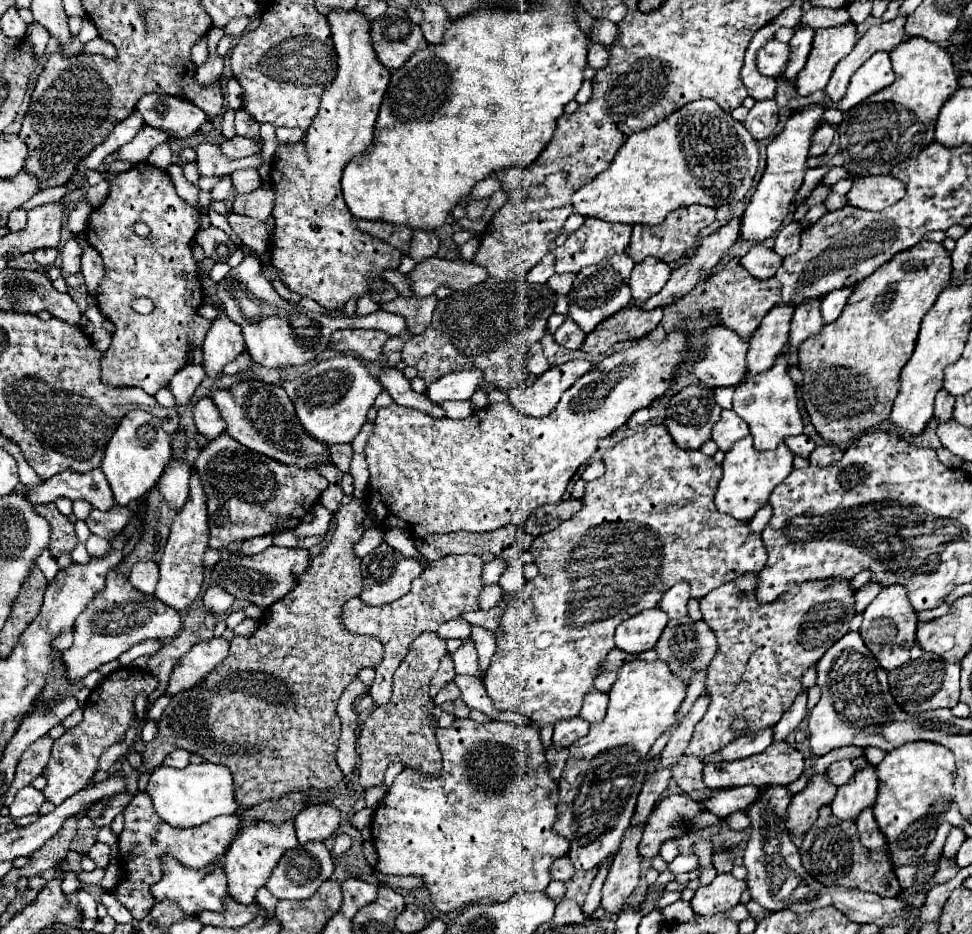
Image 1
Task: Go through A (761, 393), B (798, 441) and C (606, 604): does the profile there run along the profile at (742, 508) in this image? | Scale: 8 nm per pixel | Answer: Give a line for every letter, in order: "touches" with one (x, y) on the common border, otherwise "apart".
A: touches (758, 449)
B: touches (789, 448)
C: touches (715, 504)

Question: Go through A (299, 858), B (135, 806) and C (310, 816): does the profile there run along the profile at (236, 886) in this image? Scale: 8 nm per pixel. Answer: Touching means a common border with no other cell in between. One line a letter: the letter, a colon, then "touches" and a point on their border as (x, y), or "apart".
A: touches (278, 861)
B: touches (230, 843)
C: touches (295, 832)

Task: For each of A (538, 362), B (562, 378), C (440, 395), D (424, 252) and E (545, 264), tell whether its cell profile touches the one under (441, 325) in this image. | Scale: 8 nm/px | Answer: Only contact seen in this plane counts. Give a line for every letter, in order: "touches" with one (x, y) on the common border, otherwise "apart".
A: touches (526, 357)
B: touches (518, 386)
C: touches (460, 370)
D: apart
E: touches (533, 282)

